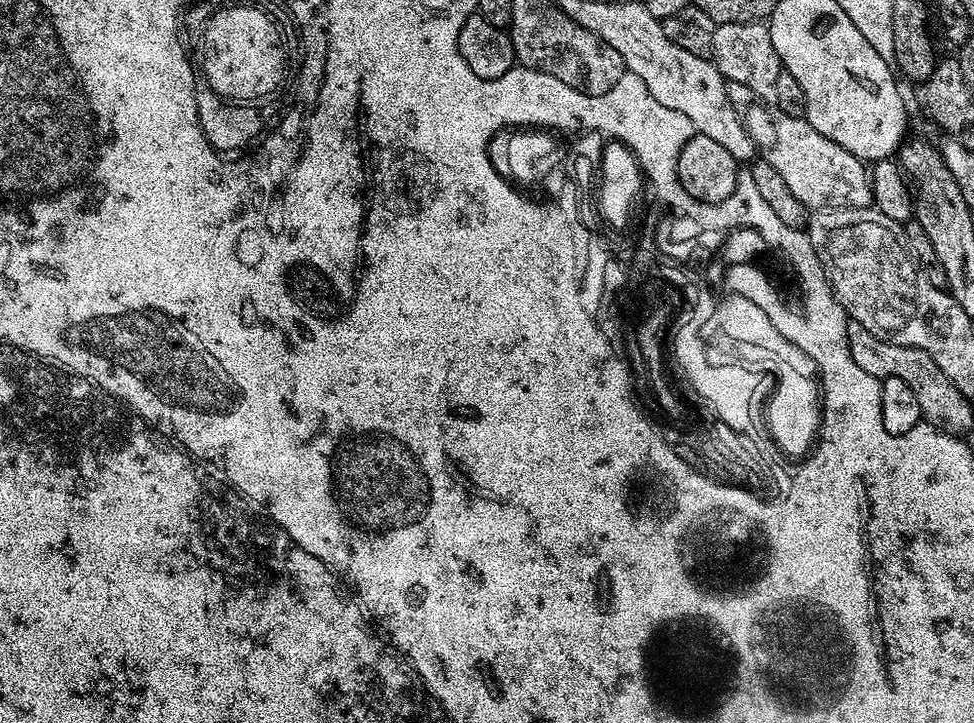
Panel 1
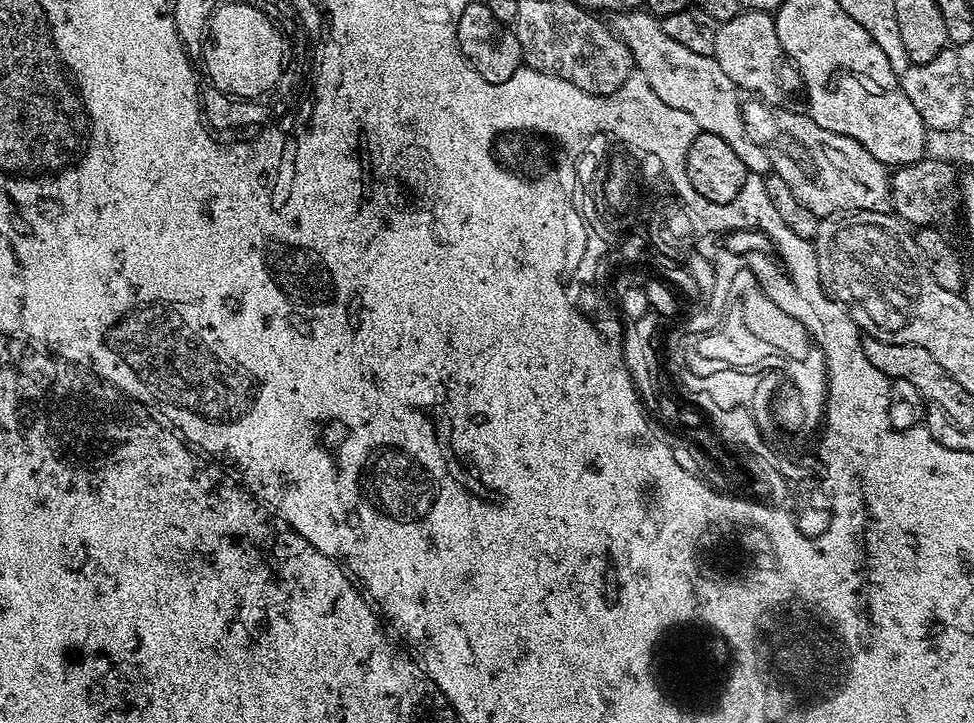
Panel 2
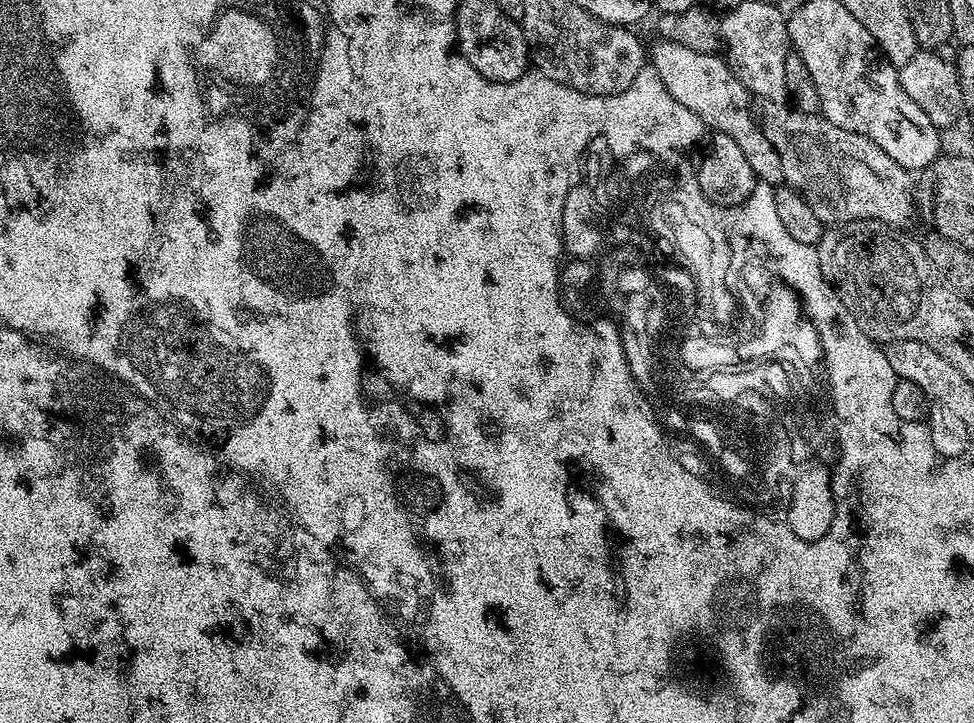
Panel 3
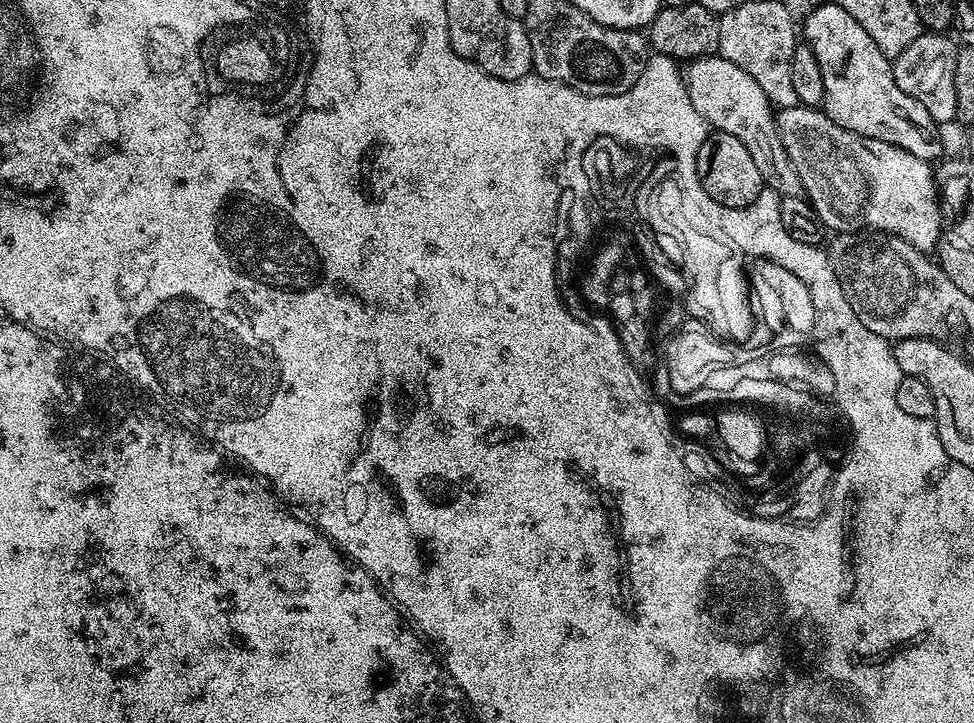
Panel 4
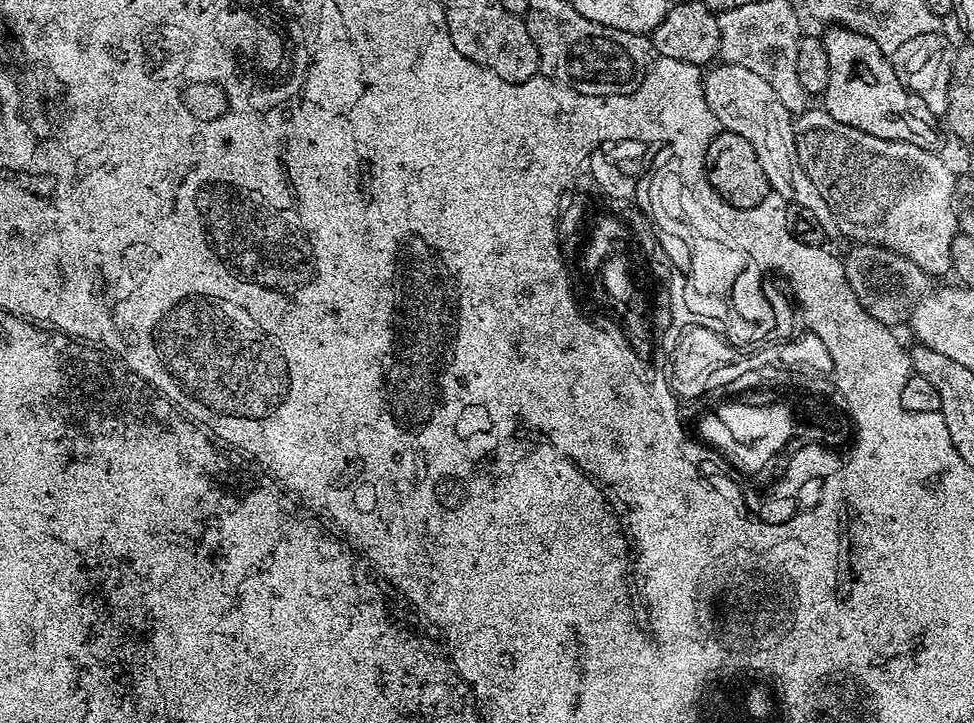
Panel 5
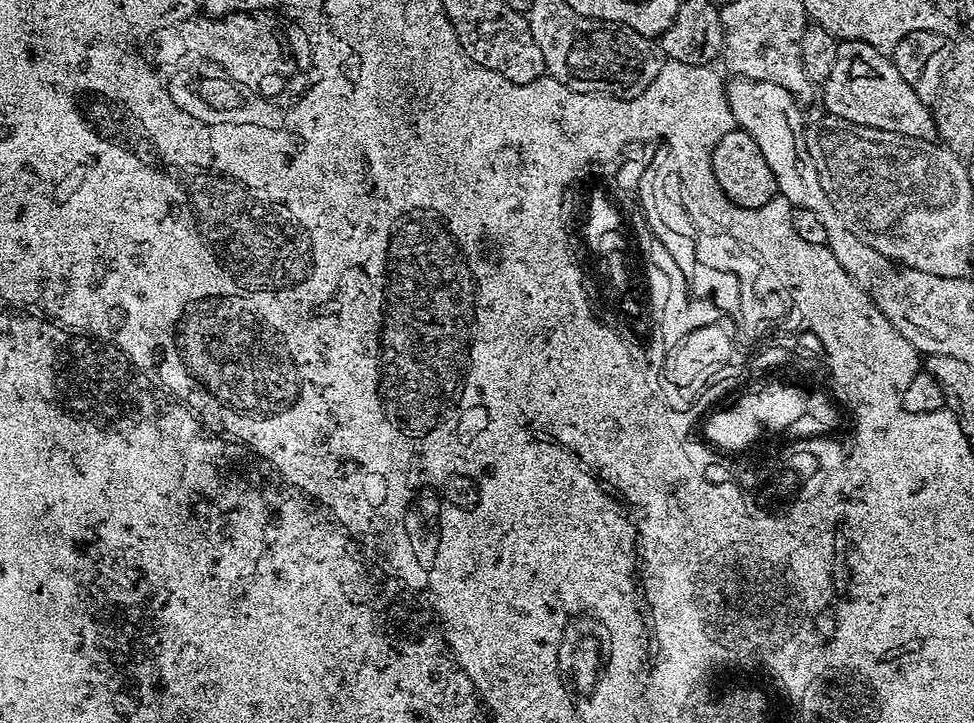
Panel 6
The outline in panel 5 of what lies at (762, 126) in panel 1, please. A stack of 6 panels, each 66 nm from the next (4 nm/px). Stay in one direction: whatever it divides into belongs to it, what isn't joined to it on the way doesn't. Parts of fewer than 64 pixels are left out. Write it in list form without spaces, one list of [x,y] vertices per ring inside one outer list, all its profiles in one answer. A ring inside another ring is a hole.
[[[812,106],[807,110],[799,113],[794,120],[796,126],[796,149],[798,150],[798,158],[802,162],[802,166],[808,172],[810,182],[814,182],[814,186],[818,186],[818,194],[822,194],[822,198],[826,198],[826,206],[830,206],[830,210],[836,216],[836,227],[839,235],[849,236],[849,241],[860,241],[865,244],[877,244],[880,248],[888,248],[891,252],[897,252],[899,256],[911,262],[913,269],[929,272],[932,276],[940,276],[951,273],[952,271],[952,245],[958,235],[958,212],[956,216],[956,208],[952,203],[956,200],[956,176],[952,173],[952,168],[939,155],[939,151],[931,148],[923,148],[922,146],[914,146],[910,142],[898,142],[897,140],[887,140],[886,138],[878,138],[874,134],[870,134],[866,130],[858,130],[854,126],[846,126],[842,122],[838,122],[829,112],[824,111],[823,107]]]

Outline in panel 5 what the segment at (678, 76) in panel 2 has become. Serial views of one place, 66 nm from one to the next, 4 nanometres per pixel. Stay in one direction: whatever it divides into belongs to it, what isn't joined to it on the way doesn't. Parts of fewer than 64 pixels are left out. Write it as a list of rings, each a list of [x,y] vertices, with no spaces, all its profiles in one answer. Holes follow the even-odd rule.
[[[727,62],[709,67],[703,73],[703,78],[704,97],[710,110],[714,110],[719,127],[726,132],[742,134],[742,138],[754,146],[754,154],[758,154],[758,163],[766,173],[769,189],[781,201],[784,199],[784,202],[806,206],[806,210],[813,212],[818,222],[822,222],[825,233],[835,233],[836,216],[830,206],[826,206],[826,198],[818,194],[818,186],[810,182],[808,172],[798,158],[794,114],[786,110],[784,100],[774,94],[774,86],[770,86],[762,74],[754,74],[754,70],[746,70],[746,66]]]

